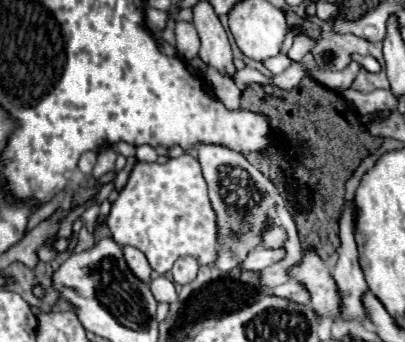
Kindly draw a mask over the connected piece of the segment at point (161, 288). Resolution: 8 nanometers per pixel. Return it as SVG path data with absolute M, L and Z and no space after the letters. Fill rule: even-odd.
M158 276L150 282L150 290L154 294L154 298L158 302L174 302L176 300L176 290L174 290L174 284L170 280L166 280L164 276Z

